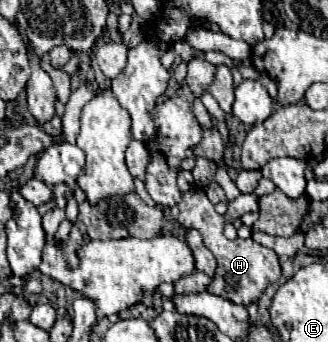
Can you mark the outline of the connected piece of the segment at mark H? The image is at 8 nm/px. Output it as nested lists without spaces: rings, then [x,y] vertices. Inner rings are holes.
[[[193,188],[189,192],[183,192],[183,200],[171,208],[171,216],[177,222],[187,222],[189,228],[197,228],[203,236],[205,246],[213,252],[215,260],[217,260],[217,270],[215,276],[209,284],[209,292],[215,296],[221,296],[233,304],[241,304],[241,306],[249,306],[253,302],[257,302],[261,298],[261,294],[265,292],[265,288],[271,282],[277,282],[281,278],[281,266],[277,260],[277,254],[261,244],[257,244],[253,238],[241,240],[227,240],[223,236],[223,228],[225,228],[225,216],[217,214],[213,204],[209,202],[205,190]]]

